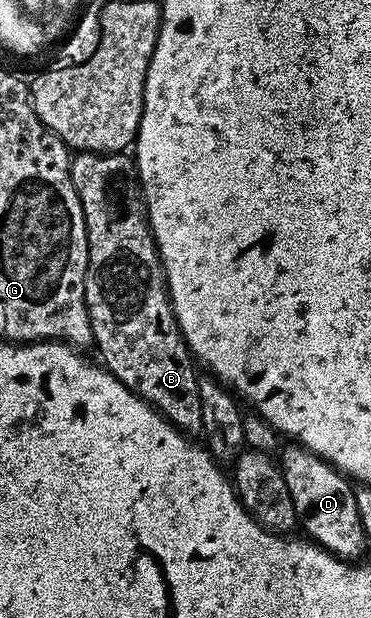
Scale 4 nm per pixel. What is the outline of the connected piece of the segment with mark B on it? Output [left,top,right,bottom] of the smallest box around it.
[70,152,204,434]

